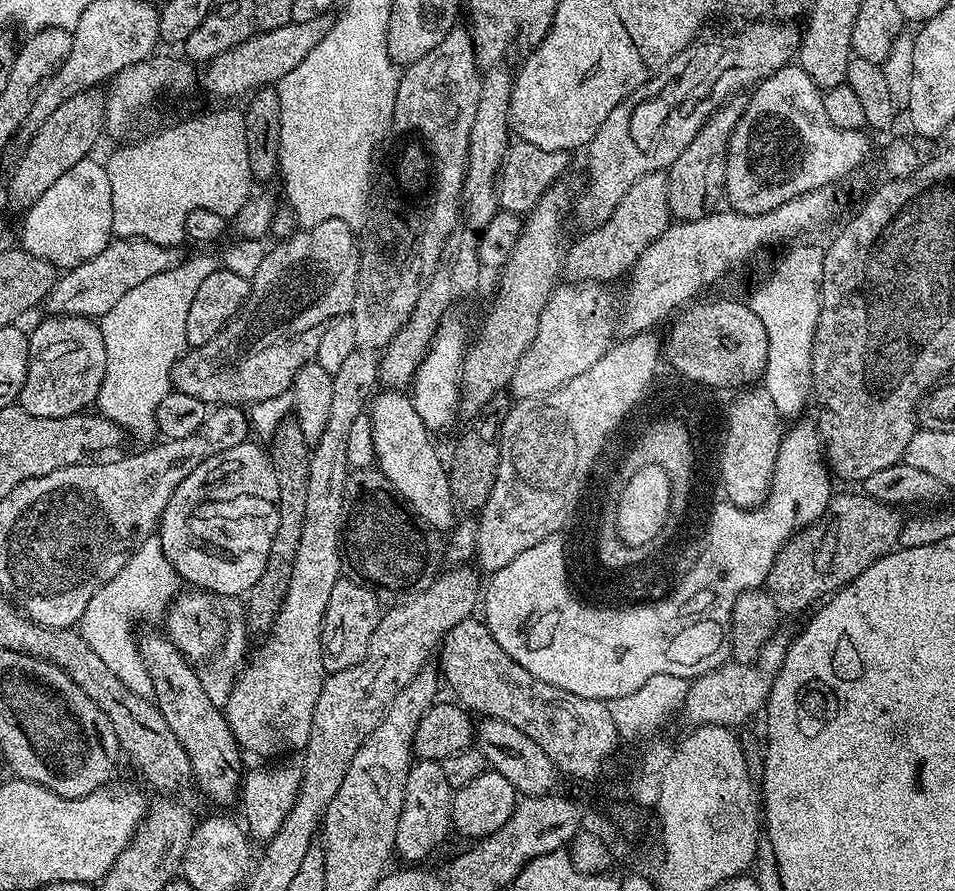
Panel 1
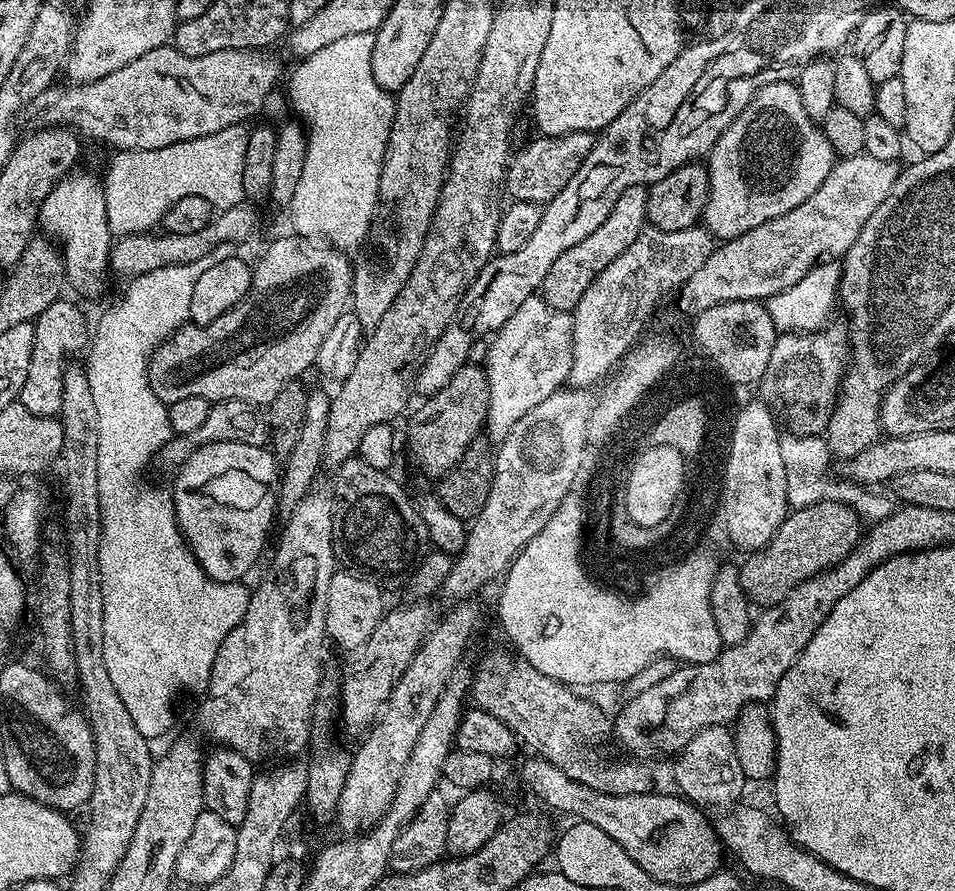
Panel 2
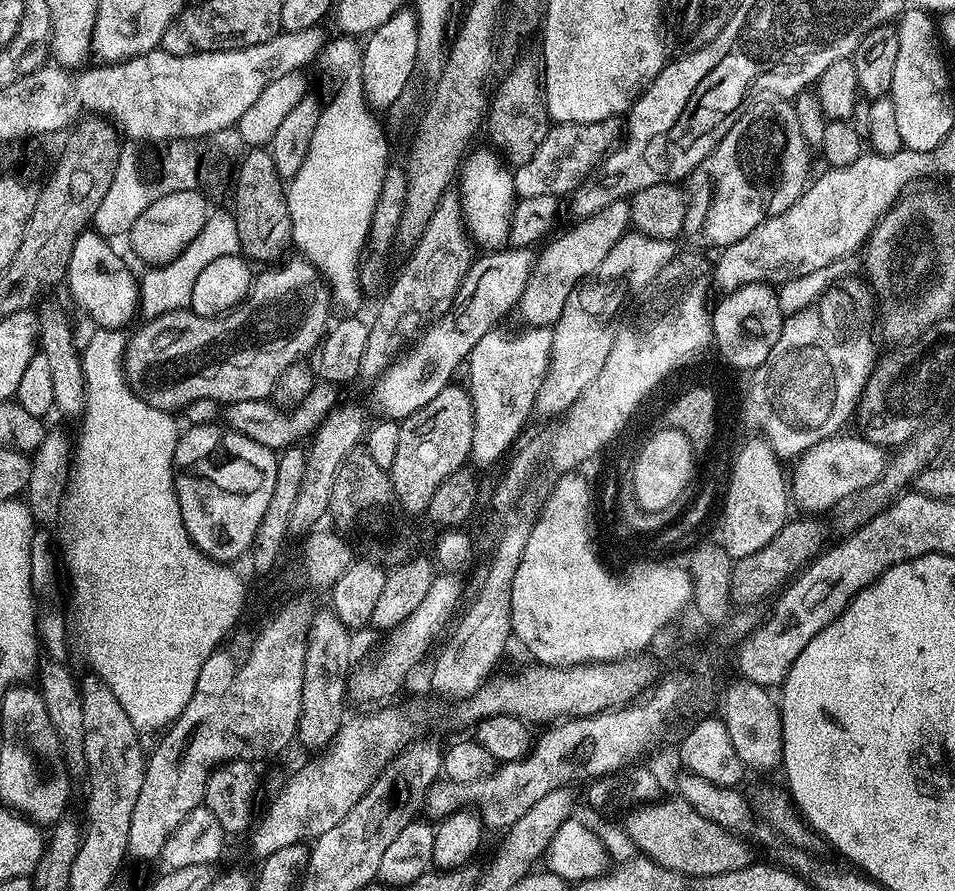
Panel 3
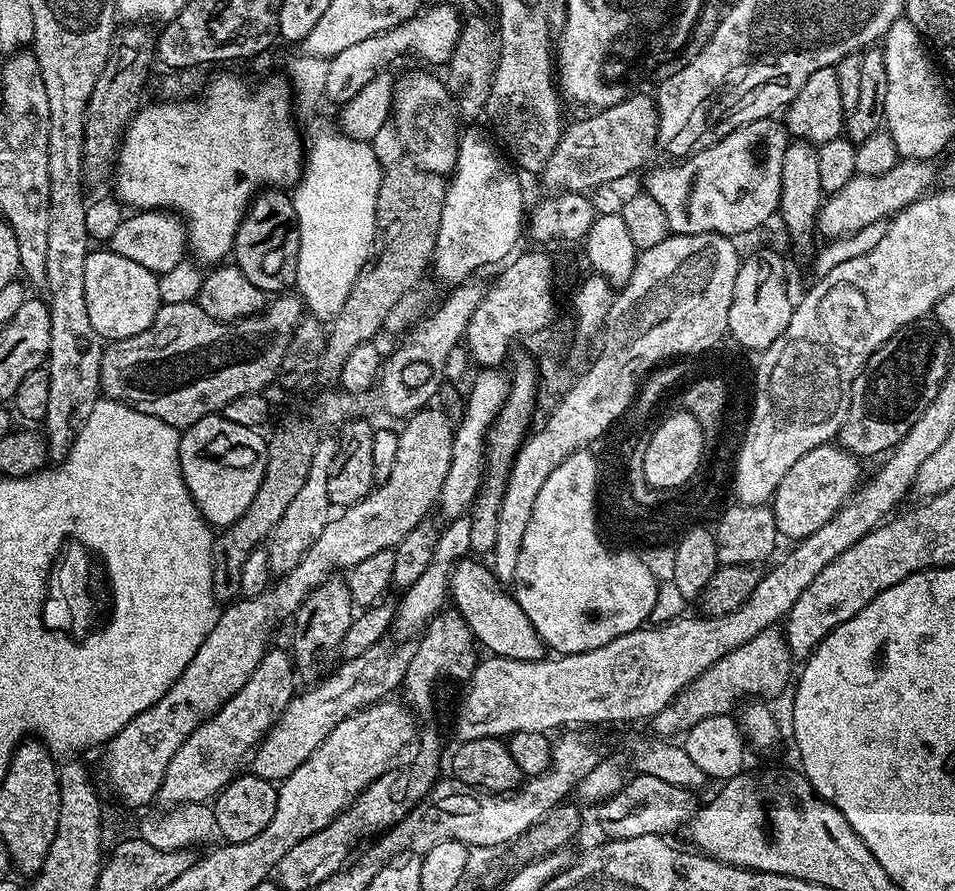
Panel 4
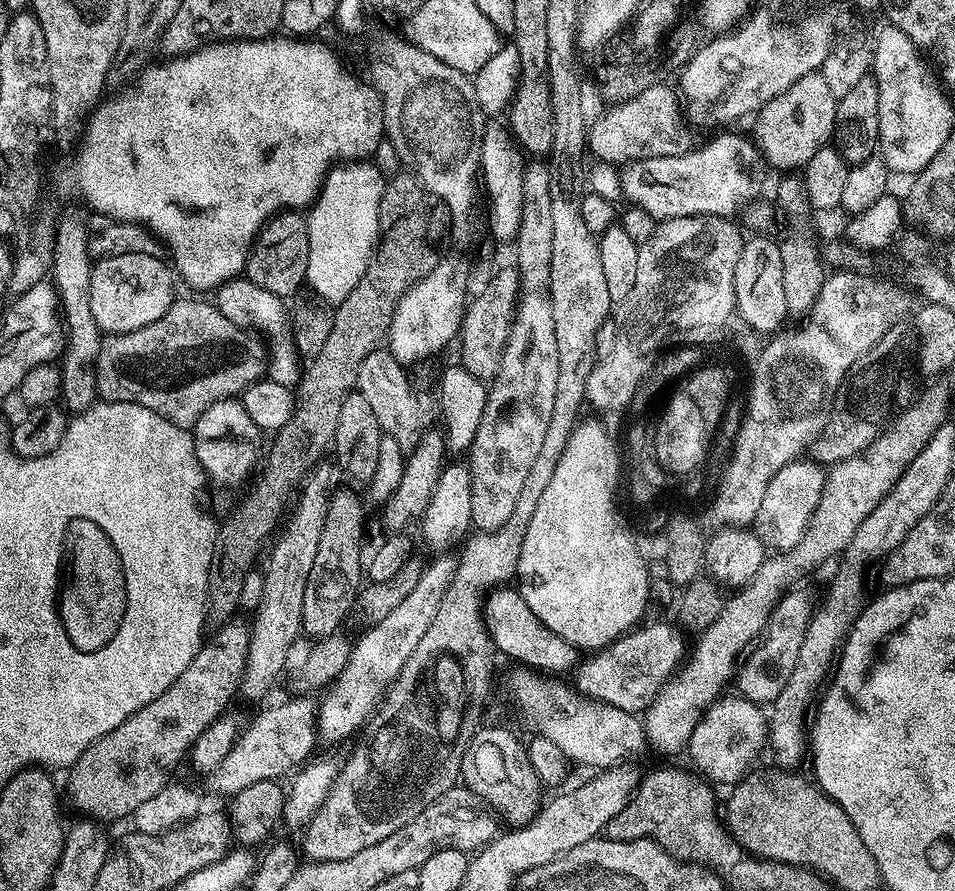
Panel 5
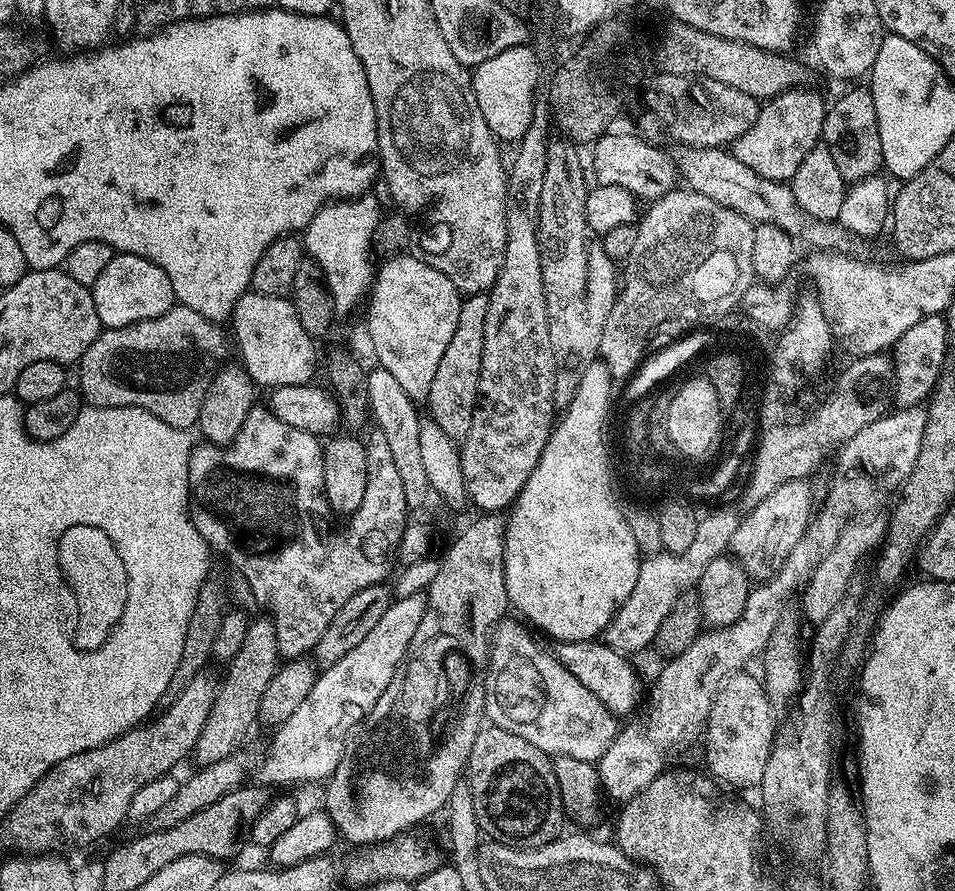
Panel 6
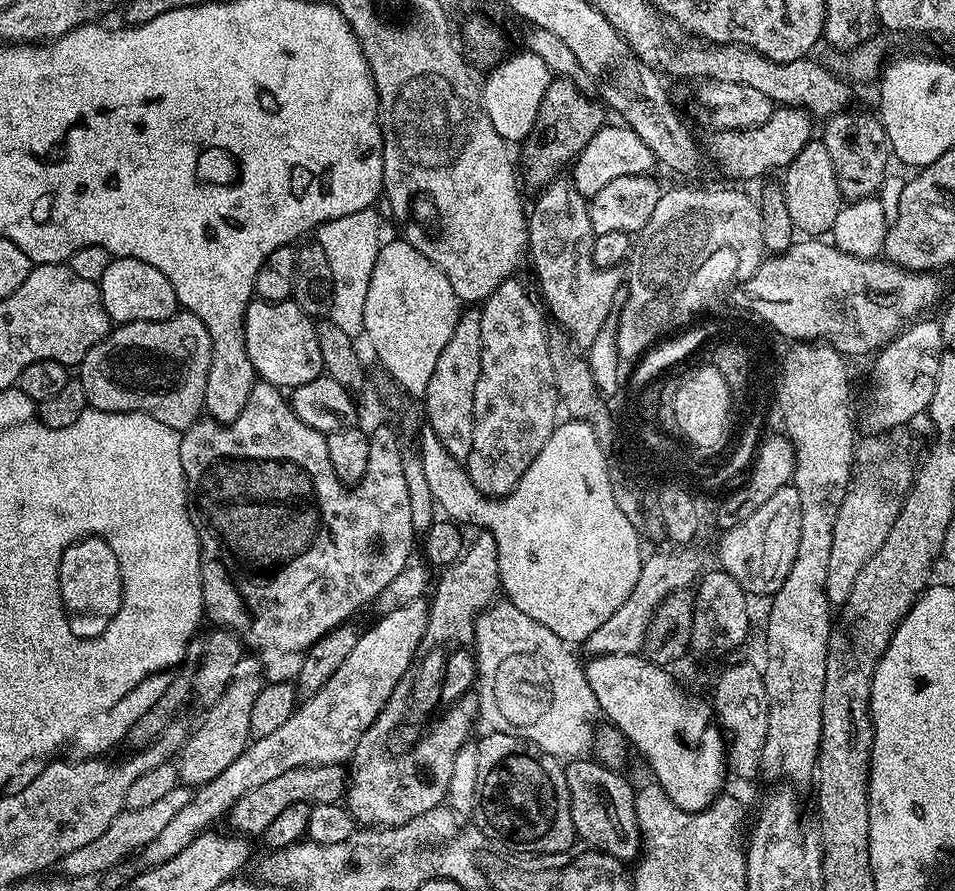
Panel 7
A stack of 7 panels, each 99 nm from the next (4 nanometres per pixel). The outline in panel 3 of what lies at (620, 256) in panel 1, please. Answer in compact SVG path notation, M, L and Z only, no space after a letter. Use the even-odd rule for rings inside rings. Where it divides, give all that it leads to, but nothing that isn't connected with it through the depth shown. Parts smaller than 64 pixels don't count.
M627 199L615 200L599 212L577 219L576 228L569 232L561 231L555 238L549 239L539 249L528 274L526 288L518 303L518 313L533 328L546 328L555 324L562 314L562 306L566 306L566 298L576 289L577 284L590 275L598 266L602 266L602 258L614 250L614 246L624 237L630 228L630 206Z

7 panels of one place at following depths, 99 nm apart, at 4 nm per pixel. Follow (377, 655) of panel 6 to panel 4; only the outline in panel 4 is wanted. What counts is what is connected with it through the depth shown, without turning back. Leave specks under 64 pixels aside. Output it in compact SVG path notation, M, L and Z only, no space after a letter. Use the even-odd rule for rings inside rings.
M465 514L459 516L456 520L449 520L440 528L440 537L438 538L438 546L434 546L434 558L430 558L430 566L426 566L426 571L423 572L418 582L414 582L414 586L403 589L400 600L400 605L397 603L394 608L394 632L397 632L397 637L413 638L419 637L424 629L428 627L429 621L434 617L440 615L442 609L445 607L446 601L450 596L450 589L452 586L452 571L456 569L456 564L459 560L465 559L472 552L470 546L470 524L472 522L471 515Z

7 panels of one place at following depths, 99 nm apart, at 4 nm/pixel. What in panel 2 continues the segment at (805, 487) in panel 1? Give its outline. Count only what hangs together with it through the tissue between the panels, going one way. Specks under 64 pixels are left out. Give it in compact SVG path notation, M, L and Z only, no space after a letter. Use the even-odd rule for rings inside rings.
M568 500L568 505L563 505L562 509L557 511L556 520L549 522L546 534L535 536L530 549L523 552L524 556L516 557L513 560L512 565L509 566L506 575L503 577L502 585L504 584L504 589L500 592L500 605L497 606L496 612L500 615L500 624L504 627L505 634L512 639L513 645L511 644L511 647L523 656L526 662L530 662L530 666L534 666L534 670L546 674L546 678L554 678L559 684L569 686L580 686L576 684L623 685L634 678L635 675L638 675L639 671L651 660L660 657L672 657L677 662L684 664L708 664L714 658L718 658L718 654L722 651L722 645L718 626L714 626L714 614L710 610L710 592L708 590L712 564L708 564L708 560L692 560L692 564L688 564L688 568L680 568L680 572L672 572L672 576L668 576L668 580L664 580L664 584L660 584L660 588L656 588L656 592L652 592L652 596L644 596L644 600L636 600L636 604L628 604L628 600L616 600L615 596L600 595L591 585L588 585L588 581L585 581L584 576L579 573L579 567L574 561L573 550L569 545L572 540L573 525L570 520L574 520L577 514L578 506L572 504L572 500Z

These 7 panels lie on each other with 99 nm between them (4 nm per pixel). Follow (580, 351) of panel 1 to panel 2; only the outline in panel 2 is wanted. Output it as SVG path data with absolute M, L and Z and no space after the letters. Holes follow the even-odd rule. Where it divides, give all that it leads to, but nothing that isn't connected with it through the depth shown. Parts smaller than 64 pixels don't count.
M539 295L526 298L499 332L491 337L488 348L488 418L486 432L496 442L514 430L514 422L522 418L538 402L546 402L550 394L565 387L572 365L572 317L554 310Z

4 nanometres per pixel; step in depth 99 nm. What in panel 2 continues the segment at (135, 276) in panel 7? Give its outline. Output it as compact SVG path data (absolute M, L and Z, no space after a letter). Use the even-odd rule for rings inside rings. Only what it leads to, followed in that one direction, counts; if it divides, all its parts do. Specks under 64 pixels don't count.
M73 171L53 188L40 207L38 228L45 237L58 242L64 258L64 275L84 296L100 296L110 277L109 256L114 234L108 228L104 186L99 175Z

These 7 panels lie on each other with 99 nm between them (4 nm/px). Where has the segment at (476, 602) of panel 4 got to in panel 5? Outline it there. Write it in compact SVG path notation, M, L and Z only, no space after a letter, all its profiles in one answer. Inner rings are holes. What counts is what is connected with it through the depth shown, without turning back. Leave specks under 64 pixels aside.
M501 586L488 593L484 604L484 625L492 639L492 645L496 648L497 653L501 657L509 656L510 659L516 660L517 665L525 666L533 669L541 674L560 674L556 672L568 672L577 667L582 660L581 649L575 648L570 642L566 642L566 638L558 638L558 634L554 634L554 630L549 628L536 617L530 610L530 606L526 606L526 598L522 598L522 594L515 587Z

